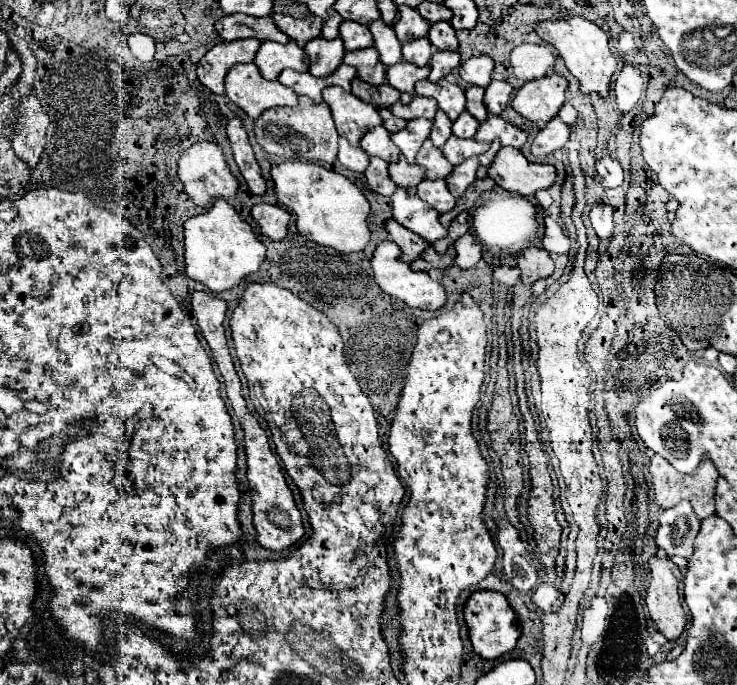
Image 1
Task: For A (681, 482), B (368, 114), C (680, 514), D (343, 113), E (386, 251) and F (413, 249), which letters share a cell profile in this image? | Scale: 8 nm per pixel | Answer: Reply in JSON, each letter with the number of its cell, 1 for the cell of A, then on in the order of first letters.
{"A":1,"B":2,"C":3,"D":2,"E":4,"F":5}

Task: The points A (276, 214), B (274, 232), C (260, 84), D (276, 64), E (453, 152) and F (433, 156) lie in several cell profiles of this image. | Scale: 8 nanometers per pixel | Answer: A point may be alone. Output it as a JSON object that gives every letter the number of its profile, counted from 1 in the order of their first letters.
{"A":1,"B":1,"C":2,"D":3,"E":4,"F":5}

